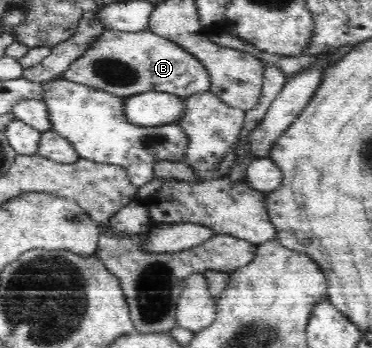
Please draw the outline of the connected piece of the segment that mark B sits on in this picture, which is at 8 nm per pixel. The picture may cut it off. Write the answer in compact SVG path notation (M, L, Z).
M146 29L127 32L104 30L76 61L63 78L74 83L96 86L106 93L129 98L146 92L180 94L182 98L208 92L212 78L204 62L170 38L160 37Z

